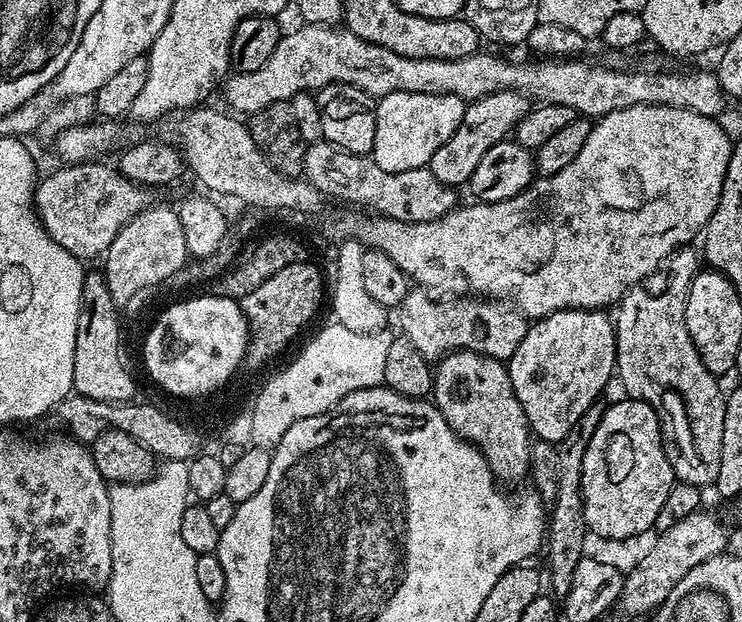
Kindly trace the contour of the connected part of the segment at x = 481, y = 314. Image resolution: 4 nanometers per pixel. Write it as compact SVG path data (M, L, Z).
M409 290L402 302L394 309L394 324L400 327L399 335L412 344L425 361L436 362L450 352L476 352L480 356L489 356L491 360L506 362L518 350L522 338L528 333L530 324L523 315L507 303L491 298L473 298L465 294L459 298L433 298L422 290Z

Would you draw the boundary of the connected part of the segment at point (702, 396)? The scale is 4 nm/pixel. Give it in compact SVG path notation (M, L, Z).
M685 246L679 252L673 252L656 271L650 273L648 277L635 288L629 288L618 301L618 307L615 309L614 315L614 364L616 360L616 368L620 371L620 384L624 387L623 395L634 400L644 400L651 404L653 408L659 410L672 423L672 436L676 439L676 448L680 453L677 454L676 460L674 456L674 476L681 484L689 484L695 486L715 485L718 478L718 470L722 466L722 426L724 425L724 405L726 403L725 393L720 393L721 381L713 376L711 372L706 370L706 366L702 366L702 360L698 358L698 350L694 346L694 342L690 338L690 334L686 330L686 298L688 297L688 288L692 285L692 280L696 277L698 265L696 265L696 256L698 260L698 252L695 247Z

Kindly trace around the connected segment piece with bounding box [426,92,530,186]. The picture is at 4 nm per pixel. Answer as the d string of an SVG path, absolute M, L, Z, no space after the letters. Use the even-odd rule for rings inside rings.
M495 92L481 100L471 101L464 113L464 120L454 130L454 134L434 154L427 164L429 174L449 186L463 185L472 173L472 168L478 162L478 158L489 141L503 141L504 136L516 127L516 121L522 119L530 110L529 97L522 96L518 92Z

